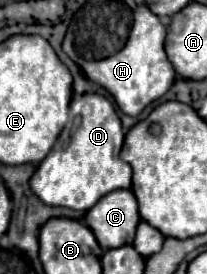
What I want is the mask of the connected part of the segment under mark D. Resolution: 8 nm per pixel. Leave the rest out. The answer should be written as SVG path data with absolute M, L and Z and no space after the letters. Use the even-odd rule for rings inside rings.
M101 94L75 96L69 104L69 122L65 124L51 152L45 156L43 162L39 162L35 174L29 180L29 186L33 194L47 206L65 206L71 210L87 212L91 206L95 206L95 202L99 202L99 198L103 198L103 194L119 188L131 188L131 166L119 158L121 146L123 128L113 104Z

